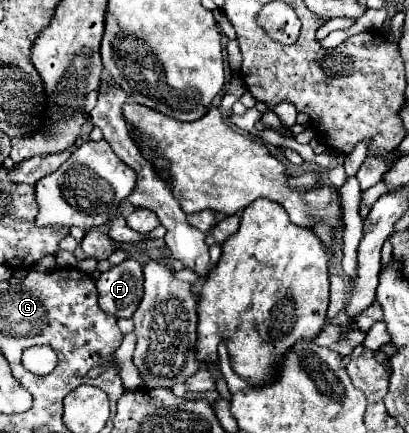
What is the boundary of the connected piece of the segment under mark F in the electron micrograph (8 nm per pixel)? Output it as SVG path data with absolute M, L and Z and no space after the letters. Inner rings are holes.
M127 258L125 262L111 266L107 272L103 272L99 276L97 290L99 290L99 306L105 312L113 314L115 318L131 318L143 298L143 268L141 268L141 264L133 258Z

